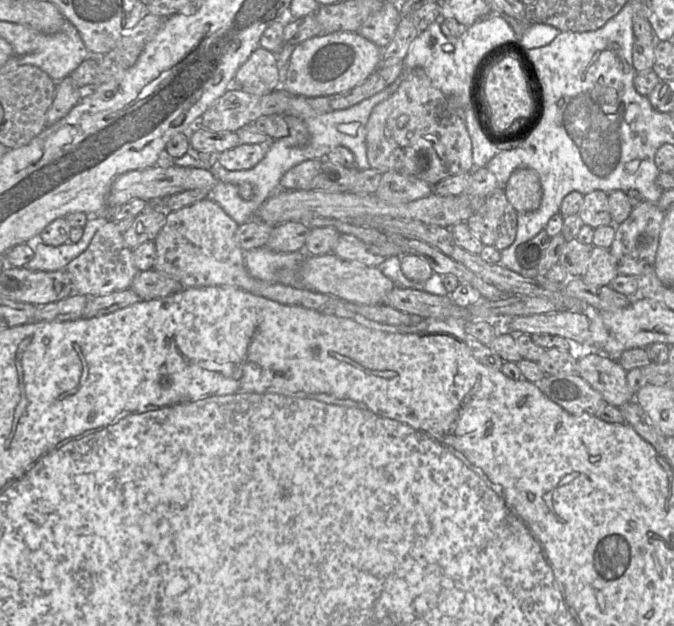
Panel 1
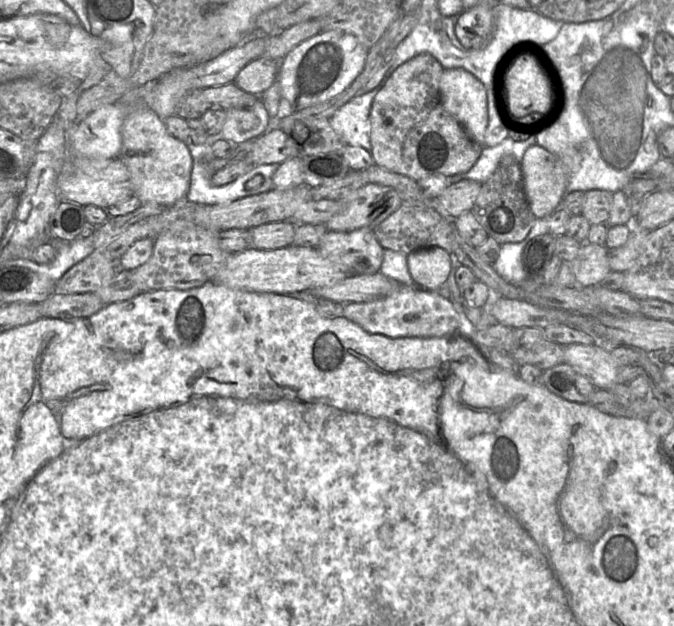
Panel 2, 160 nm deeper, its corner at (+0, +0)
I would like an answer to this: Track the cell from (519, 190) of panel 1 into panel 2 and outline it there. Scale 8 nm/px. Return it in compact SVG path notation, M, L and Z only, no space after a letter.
M535 145L529 147L521 161L524 190L533 215L550 217L567 194L568 167L559 156Z

